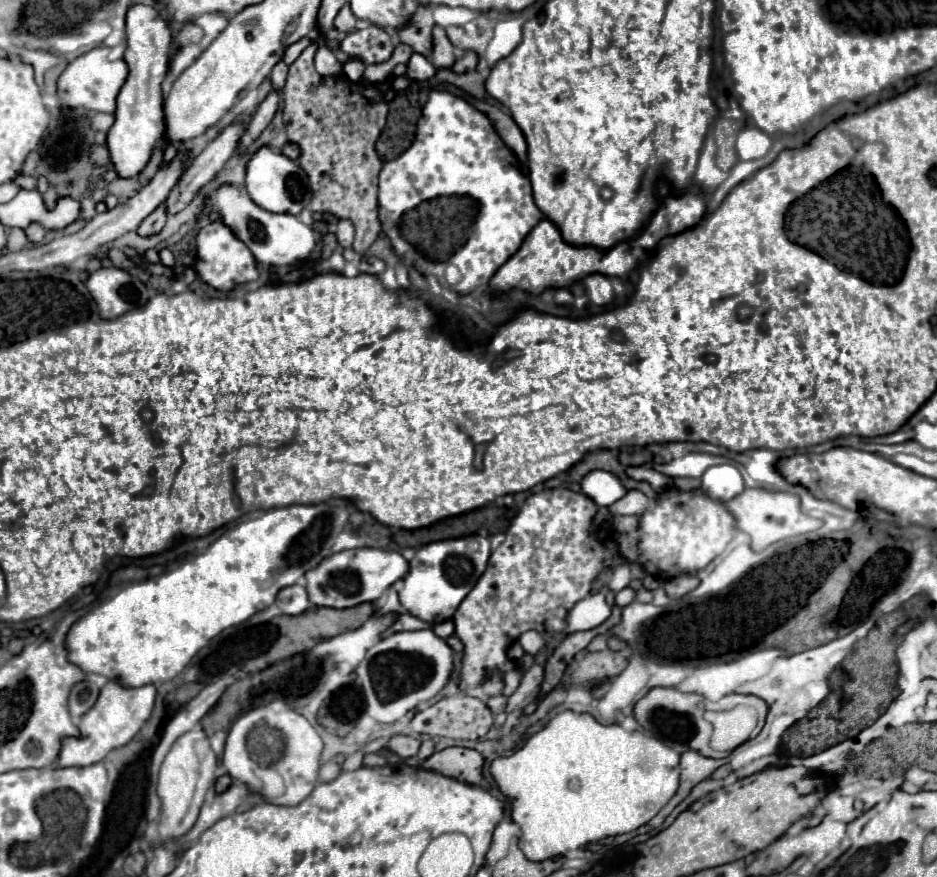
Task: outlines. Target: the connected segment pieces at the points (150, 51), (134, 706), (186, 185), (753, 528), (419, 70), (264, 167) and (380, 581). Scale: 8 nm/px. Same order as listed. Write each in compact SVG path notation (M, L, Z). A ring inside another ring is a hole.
M134 4L126 16L126 32L128 32L128 48L126 48L126 64L128 64L128 78L118 94L118 108L116 108L116 122L108 132L106 146L110 150L110 160L120 178L138 176L144 166L148 164L152 150L158 142L166 146L164 160L170 162L178 154L178 146L166 142L166 126L164 126L164 100L160 84L168 70L168 48L170 48L170 24L166 24L158 16L158 8Z
M116 678L108 680L106 686L100 690L96 704L80 720L80 738L64 740L58 766L88 766L88 764L100 762L110 750L128 744L148 720L152 706L154 706L154 698L156 698L154 684L126 688Z
M232 122L224 130L220 130L214 140L190 162L190 166L166 198L168 214L178 214L180 210L184 210L200 192L200 188L204 188L226 166L226 162L236 152L242 132L244 126L240 122Z
M744 488L742 494L738 494L736 498L726 502L726 508L732 512L732 516L736 520L736 528L750 536L750 540L752 540L750 546L754 552L760 552L774 542L780 542L780 540L786 540L792 536L800 536L806 532L814 532L824 524L822 518L804 512L800 506L800 496L790 494L790 492L770 492L764 488Z
M412 54L412 58L408 60L408 72L406 72L406 76L410 80L418 80L418 82L432 80L436 76L436 68L432 66L432 62L426 56Z
M262 146L246 168L246 192L254 200L256 206L274 212L274 214L300 214L312 198L308 176L304 170L290 158L282 156L280 152L272 152L268 146Z
M354 548L330 554L320 562L320 566L308 570L308 598L314 606L330 608L350 608L362 602L374 602L390 588L396 580L404 578L408 572L408 560L398 550L384 548Z

